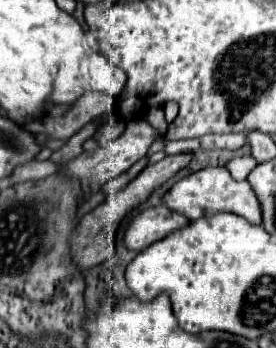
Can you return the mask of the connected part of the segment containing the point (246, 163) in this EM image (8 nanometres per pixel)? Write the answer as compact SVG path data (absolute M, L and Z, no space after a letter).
M246 155L246 157L234 157L234 159L230 159L226 163L226 169L232 173L232 177L236 181L244 181L248 177L250 169L254 169L254 167L256 167L256 159L250 157L250 155Z

